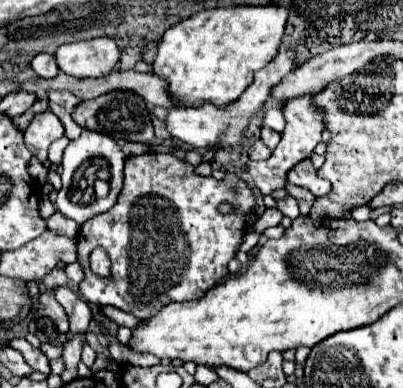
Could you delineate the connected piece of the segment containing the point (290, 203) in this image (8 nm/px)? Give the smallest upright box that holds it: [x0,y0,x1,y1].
[276,194,300,220]

